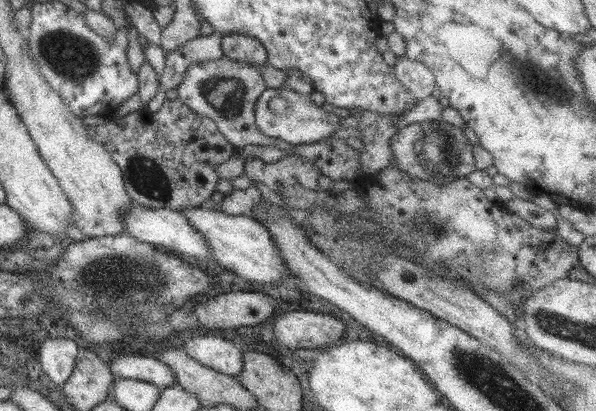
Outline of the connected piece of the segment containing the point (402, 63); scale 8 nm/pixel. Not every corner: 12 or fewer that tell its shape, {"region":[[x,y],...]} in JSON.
{"region":[[400,58],[394,74],[415,96],[428,99],[434,73],[420,61]]}

